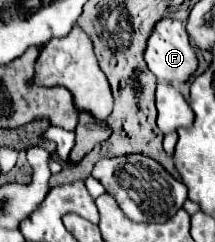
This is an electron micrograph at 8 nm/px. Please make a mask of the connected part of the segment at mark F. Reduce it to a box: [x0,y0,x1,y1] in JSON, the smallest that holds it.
[144,18,198,84]

